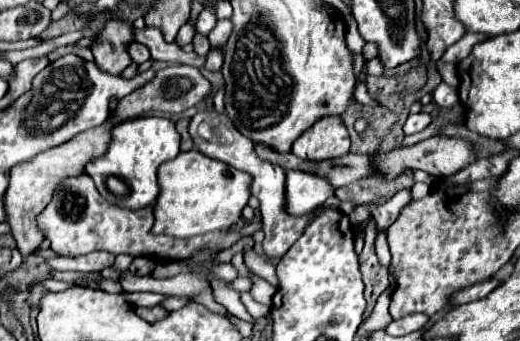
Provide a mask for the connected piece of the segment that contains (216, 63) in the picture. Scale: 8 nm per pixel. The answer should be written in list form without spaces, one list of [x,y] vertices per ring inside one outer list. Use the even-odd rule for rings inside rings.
[[[210,50],[208,60],[206,60],[206,70],[208,72],[218,72],[222,68],[222,52],[220,50]]]

